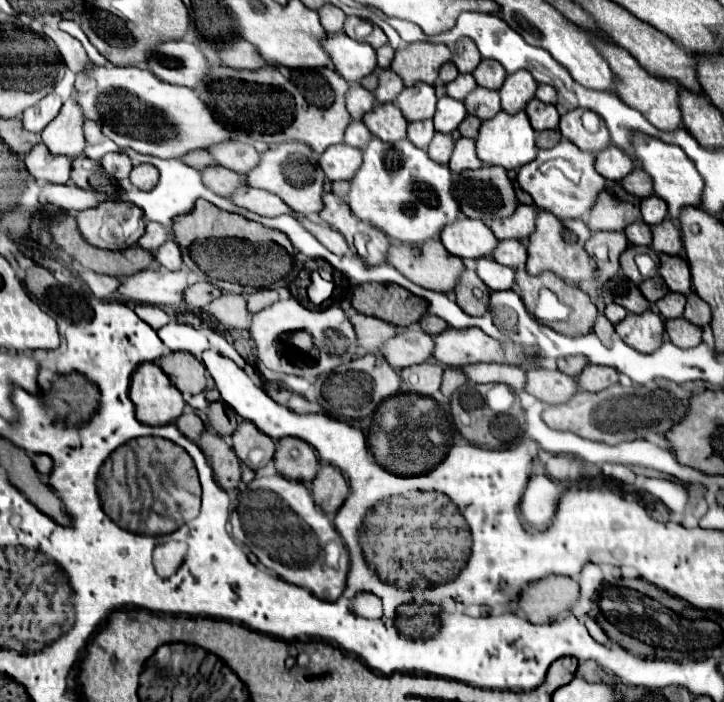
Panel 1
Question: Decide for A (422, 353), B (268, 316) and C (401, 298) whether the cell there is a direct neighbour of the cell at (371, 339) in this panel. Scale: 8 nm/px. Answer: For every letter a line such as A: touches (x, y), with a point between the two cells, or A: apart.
A: touches (388, 340)
B: touches (352, 326)
C: touches (379, 318)

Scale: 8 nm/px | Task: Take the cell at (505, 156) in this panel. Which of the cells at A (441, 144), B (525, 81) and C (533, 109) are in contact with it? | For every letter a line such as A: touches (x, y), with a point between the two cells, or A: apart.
A: apart
B: touches (511, 113)
C: touches (531, 125)

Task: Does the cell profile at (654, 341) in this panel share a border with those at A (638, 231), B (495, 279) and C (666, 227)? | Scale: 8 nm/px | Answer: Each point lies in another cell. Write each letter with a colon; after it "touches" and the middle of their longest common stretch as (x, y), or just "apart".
A: apart
B: apart
C: apart

